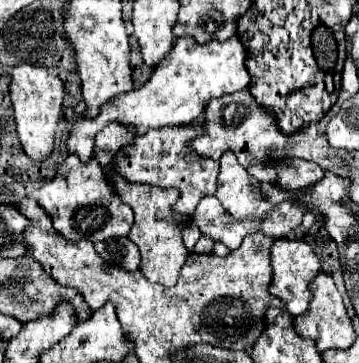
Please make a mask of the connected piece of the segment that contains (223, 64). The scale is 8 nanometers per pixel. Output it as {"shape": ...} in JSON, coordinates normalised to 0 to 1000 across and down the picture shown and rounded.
{"shape":[[[501,102],[468,157],[457,157],[457,168],[429,190],[418,223],[401,240],[301,278],[267,328],[217,328],[189,383],[189,416],[217,427],[228,444],[245,444],[262,427],[267,366],[284,361],[306,333],[357,339],[379,355],[384,372],[401,372],[412,355],[535,344],[591,273],[691,245],[691,229],[696,207],[685,190],[685,135],[663,102],[641,102],[624,118],[585,113],[579,124],[552,124],[535,113],[535,102]]]}

